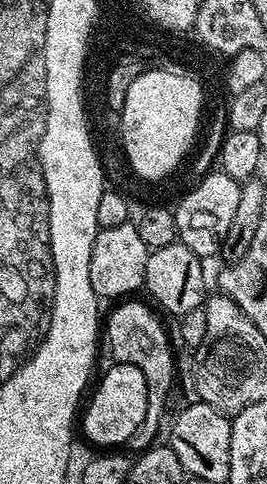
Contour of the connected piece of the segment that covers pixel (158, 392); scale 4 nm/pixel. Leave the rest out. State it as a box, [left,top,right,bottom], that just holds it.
[105,299,176,455]

